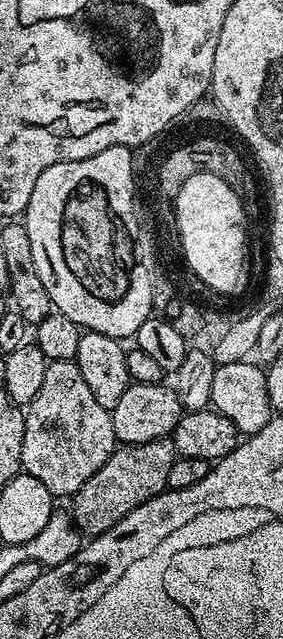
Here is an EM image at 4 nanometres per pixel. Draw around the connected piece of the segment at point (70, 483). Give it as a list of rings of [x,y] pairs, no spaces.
[[[75,361],[49,362],[42,389],[24,410],[24,439],[20,465],[23,473],[42,480],[53,499],[71,499],[118,448],[109,410],[90,393]]]

